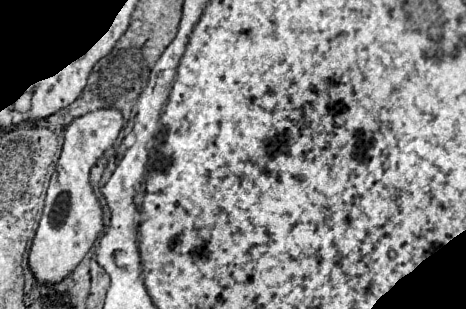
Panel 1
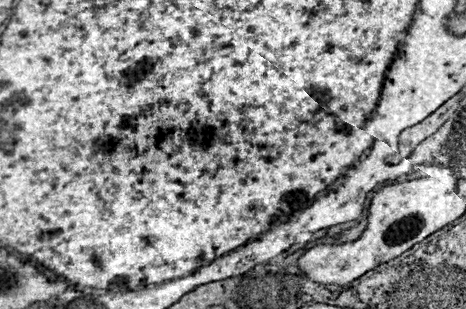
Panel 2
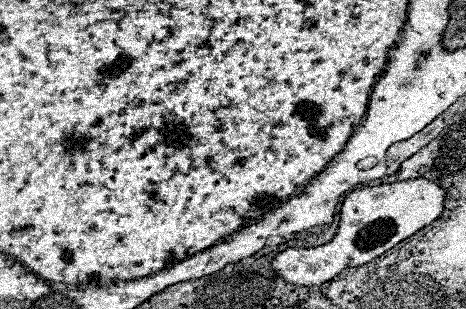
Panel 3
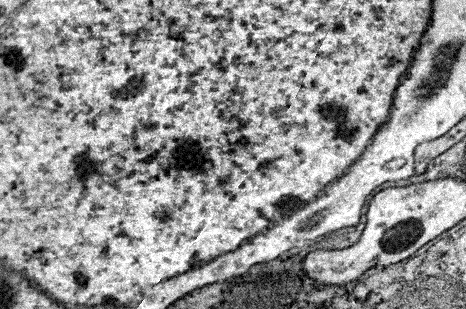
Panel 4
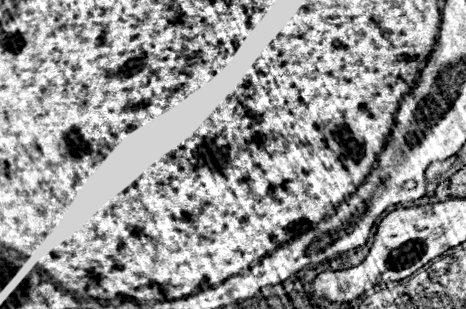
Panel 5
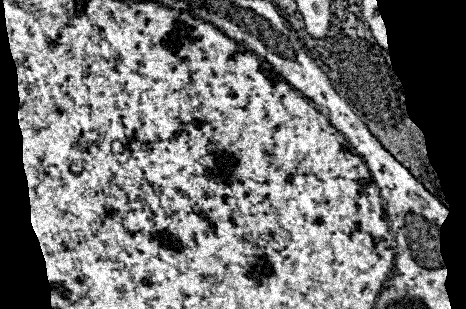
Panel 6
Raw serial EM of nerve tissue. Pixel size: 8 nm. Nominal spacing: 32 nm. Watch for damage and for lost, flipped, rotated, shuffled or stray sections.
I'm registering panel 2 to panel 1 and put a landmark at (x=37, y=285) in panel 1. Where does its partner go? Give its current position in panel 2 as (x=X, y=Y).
(x=457, y=179)

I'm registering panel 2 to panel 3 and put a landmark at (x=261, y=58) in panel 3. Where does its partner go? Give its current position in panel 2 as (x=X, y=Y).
(x=272, y=45)

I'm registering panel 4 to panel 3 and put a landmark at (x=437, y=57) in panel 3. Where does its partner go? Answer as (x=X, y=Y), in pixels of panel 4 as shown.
(x=462, y=59)

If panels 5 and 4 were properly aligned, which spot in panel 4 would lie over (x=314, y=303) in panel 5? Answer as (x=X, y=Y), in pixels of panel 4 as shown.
(x=306, y=282)

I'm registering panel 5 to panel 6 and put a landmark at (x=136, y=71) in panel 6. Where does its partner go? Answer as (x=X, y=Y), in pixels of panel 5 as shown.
(x=322, y=90)

